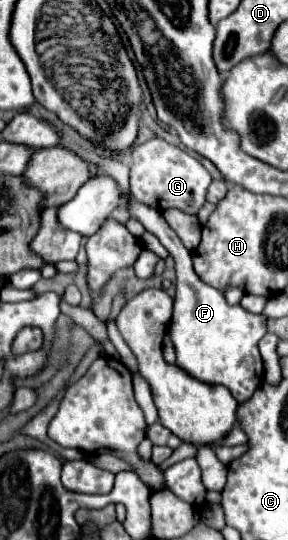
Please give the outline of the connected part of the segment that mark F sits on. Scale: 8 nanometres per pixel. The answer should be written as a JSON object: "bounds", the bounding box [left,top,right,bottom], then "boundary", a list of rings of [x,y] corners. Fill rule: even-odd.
{"bounds":[124,198,266,404],"boundary":[[[132,198],[124,206],[136,220],[144,224],[148,232],[162,242],[162,246],[174,258],[176,298],[174,316],[170,322],[170,340],[176,350],[176,366],[204,384],[226,386],[238,404],[246,402],[264,380],[264,364],[260,360],[258,340],[266,334],[266,318],[262,314],[244,310],[242,306],[226,304],[222,292],[216,292],[216,288],[200,282],[194,268],[188,264],[188,250],[160,212],[144,204],[136,204]]]}

